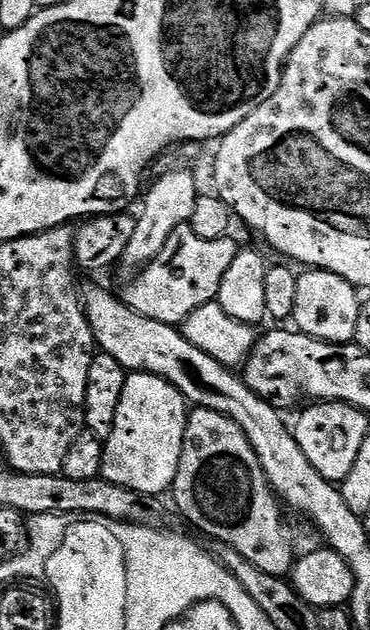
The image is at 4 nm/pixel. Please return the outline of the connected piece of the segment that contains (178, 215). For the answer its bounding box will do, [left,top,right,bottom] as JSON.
[124,170,199,268]

